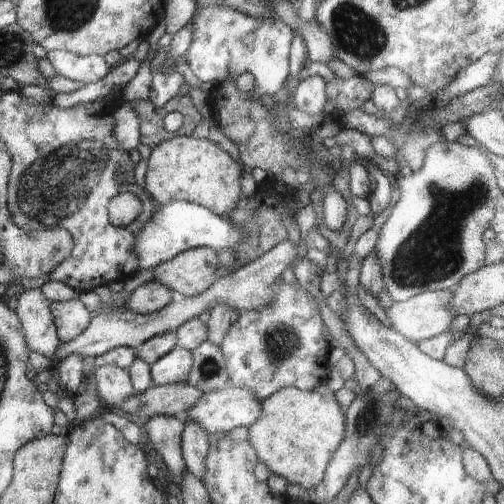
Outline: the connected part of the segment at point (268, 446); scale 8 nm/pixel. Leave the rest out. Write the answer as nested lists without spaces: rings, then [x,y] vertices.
[[[326,382],[314,391],[285,387],[261,402],[260,417],[247,430],[259,462],[285,478],[288,485],[319,490],[326,466],[342,443],[345,414]]]

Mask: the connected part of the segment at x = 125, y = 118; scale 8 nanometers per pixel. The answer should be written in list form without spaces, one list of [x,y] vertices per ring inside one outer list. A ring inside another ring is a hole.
[[[126,102],[116,108],[114,112],[116,127],[113,129],[116,140],[128,154],[131,150],[138,149],[141,146],[141,122],[138,112],[133,106]]]

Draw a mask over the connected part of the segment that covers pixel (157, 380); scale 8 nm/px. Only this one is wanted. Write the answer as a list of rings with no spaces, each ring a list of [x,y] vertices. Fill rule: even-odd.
[[[176,347],[151,365],[151,380],[155,386],[186,383],[191,366],[191,352]]]

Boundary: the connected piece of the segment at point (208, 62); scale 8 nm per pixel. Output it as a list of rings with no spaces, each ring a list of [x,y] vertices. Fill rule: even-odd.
[[[202,5],[186,26],[192,30],[192,42],[183,56],[183,66],[190,68],[201,82],[232,82],[248,72],[254,76],[254,88],[250,94],[261,102],[265,96],[274,97],[290,75],[289,53],[296,34],[276,18],[253,18],[230,8]]]

